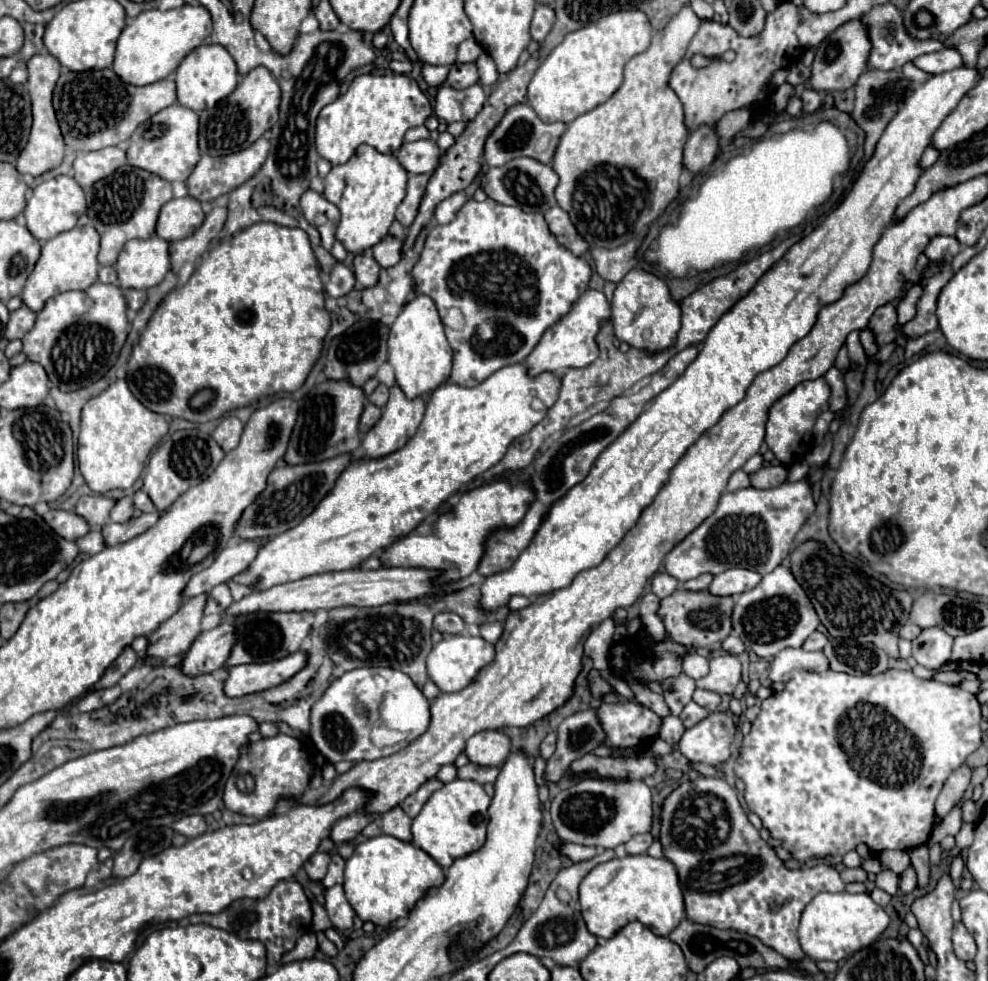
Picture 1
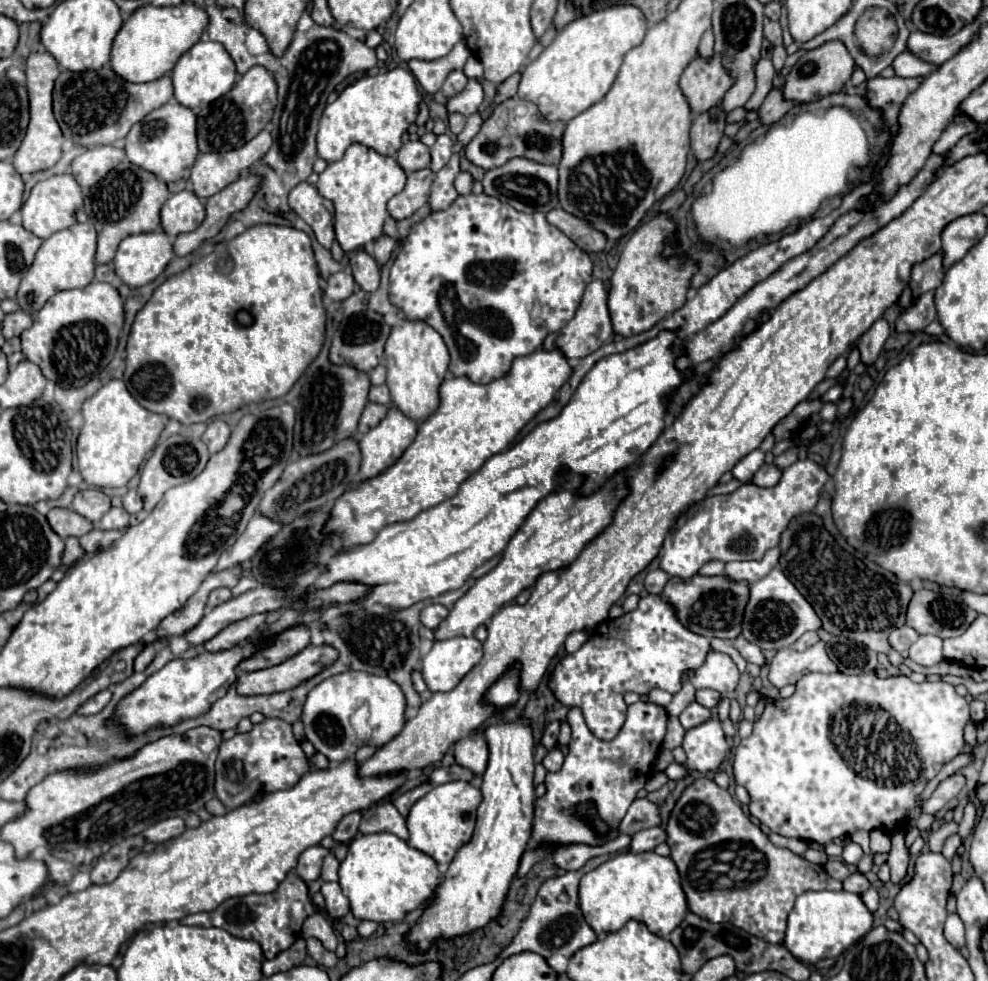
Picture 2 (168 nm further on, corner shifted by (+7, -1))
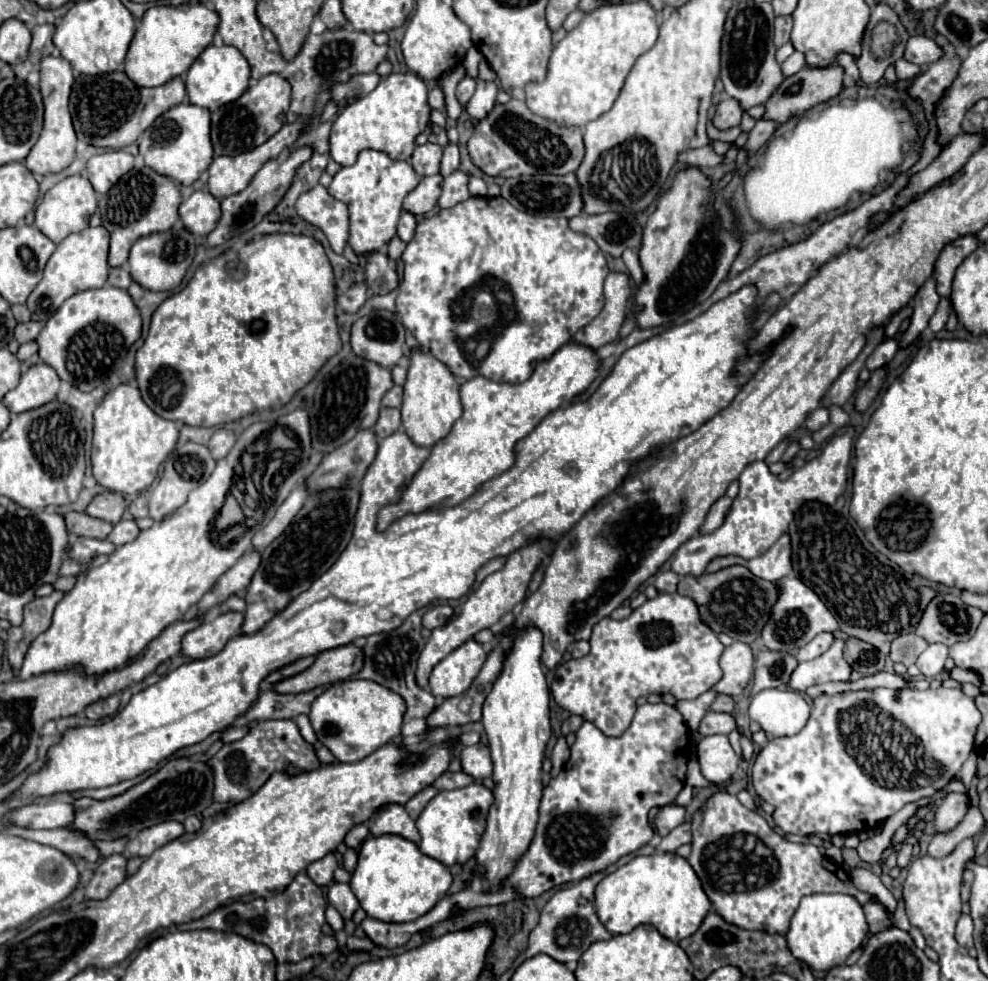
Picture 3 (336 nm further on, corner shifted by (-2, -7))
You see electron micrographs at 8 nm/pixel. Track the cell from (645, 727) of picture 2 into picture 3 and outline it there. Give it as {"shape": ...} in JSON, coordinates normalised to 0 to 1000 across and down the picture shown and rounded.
{"shape":[[[667,716],[667,718],[651,718],[645,722],[643,730],[641,730],[641,736],[639,740],[629,748],[629,750],[612,750],[602,738],[598,736],[590,736],[588,742],[584,744],[584,752],[582,752],[582,758],[578,760],[578,771],[574,775],[574,779],[570,781],[570,787],[566,787],[566,791],[558,793],[558,797],[550,803],[550,813],[548,813],[548,822],[546,822],[546,838],[544,838],[544,844],[541,844],[541,852],[533,864],[533,869],[521,879],[521,885],[519,889],[511,895],[511,901],[515,901],[525,915],[541,915],[541,913],[548,913],[550,909],[562,905],[562,903],[568,903],[568,901],[574,901],[574,899],[582,899],[582,897],[590,897],[602,889],[608,889],[612,887],[614,883],[622,881],[629,873],[637,871],[637,869],[643,869],[647,864],[651,864],[661,852],[661,844],[657,842],[657,836],[655,836],[655,830],[659,824],[663,822],[675,822],[675,820],[683,820],[683,813],[685,809],[691,805],[693,801],[693,787],[695,787],[695,767],[699,767],[699,762],[695,765],[697,760],[697,744],[695,744],[695,738],[691,736],[691,730],[683,724],[683,720],[677,720],[673,716]]]}

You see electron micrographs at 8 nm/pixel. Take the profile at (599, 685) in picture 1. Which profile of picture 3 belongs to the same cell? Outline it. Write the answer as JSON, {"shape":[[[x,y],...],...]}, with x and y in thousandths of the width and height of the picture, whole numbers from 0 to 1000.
{"shape":[[[667,603],[661,612],[655,612],[653,616],[643,620],[634,631],[610,630],[600,639],[596,656],[596,667],[564,679],[558,705],[560,714],[568,722],[600,736],[614,750],[627,750],[631,748],[631,744],[635,744],[643,728],[643,716],[647,709],[679,705],[685,714],[699,714],[720,703],[732,689],[732,683],[728,681],[728,669],[734,659],[728,654],[726,646],[710,632],[705,616],[697,608],[689,608],[685,603]]]}

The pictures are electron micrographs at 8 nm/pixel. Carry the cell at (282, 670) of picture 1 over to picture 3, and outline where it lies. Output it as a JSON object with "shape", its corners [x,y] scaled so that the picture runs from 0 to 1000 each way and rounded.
{"shape":[[[361,656],[343,659],[339,663],[329,663],[321,669],[319,677],[309,685],[290,691],[278,699],[284,707],[303,707],[309,703],[317,703],[327,697],[337,697],[351,693],[367,681],[367,663]]]}

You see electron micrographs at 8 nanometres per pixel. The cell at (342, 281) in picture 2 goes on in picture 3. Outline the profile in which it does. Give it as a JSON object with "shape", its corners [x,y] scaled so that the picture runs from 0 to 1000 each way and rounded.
{"shape":[[[359,290],[359,292],[355,292],[355,296],[341,302],[341,312],[353,320],[359,320],[369,310],[369,306],[371,306],[369,290]]]}

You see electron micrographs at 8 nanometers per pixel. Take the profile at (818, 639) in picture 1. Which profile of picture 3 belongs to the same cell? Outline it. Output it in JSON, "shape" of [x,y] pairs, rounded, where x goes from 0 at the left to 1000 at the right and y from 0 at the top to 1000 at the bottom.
{"shape":[[[831,644],[829,648],[825,648],[819,656],[815,656],[809,665],[807,665],[807,671],[809,675],[815,675],[815,673],[821,673],[821,671],[827,671],[829,667],[833,667],[841,656],[843,656],[843,646],[841,644]]]}

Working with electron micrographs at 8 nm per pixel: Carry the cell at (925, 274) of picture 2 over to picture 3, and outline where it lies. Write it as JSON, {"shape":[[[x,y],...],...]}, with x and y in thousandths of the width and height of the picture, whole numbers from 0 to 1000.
{"shape":[[[940,283],[924,304],[924,322],[922,330],[916,336],[916,340],[910,347],[910,355],[918,355],[940,330],[940,324],[946,320],[946,314],[950,310],[950,300],[946,298],[946,285]]]}

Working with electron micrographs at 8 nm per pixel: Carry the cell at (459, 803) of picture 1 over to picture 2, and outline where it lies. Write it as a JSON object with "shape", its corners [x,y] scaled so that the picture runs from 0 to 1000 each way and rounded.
{"shape":[[[453,797],[437,803],[427,815],[423,815],[413,834],[413,860],[433,873],[437,873],[445,883],[453,883],[460,871],[476,858],[480,840],[482,840],[482,824],[488,818],[488,809],[476,797]]]}

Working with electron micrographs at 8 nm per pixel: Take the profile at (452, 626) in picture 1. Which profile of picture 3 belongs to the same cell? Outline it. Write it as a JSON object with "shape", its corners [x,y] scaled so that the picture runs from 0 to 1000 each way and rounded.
{"shape":[[[452,616],[438,618],[438,620],[434,620],[434,622],[430,624],[430,628],[428,628],[428,638],[434,640],[434,642],[444,640],[444,638],[448,638],[448,636],[456,630],[456,626],[459,626],[459,620],[452,618]]]}

